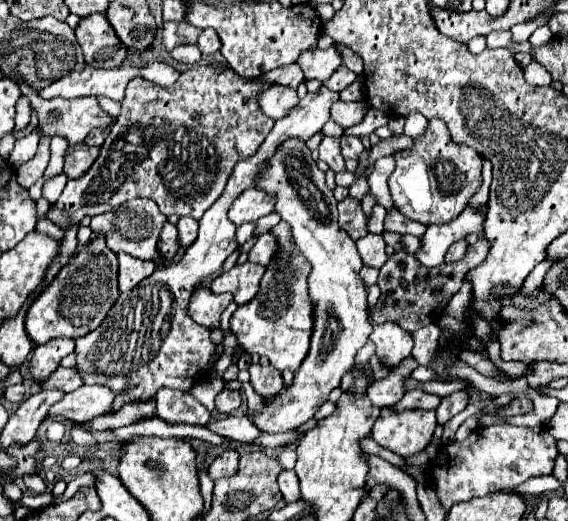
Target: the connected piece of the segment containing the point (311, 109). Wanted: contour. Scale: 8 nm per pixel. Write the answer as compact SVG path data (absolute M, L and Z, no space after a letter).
M321 86L317 94L307 94L303 100L299 100L299 104L293 106L285 118L275 120L273 130L255 156L235 164L223 196L199 218L199 236L187 248L183 258L177 264L155 268L155 272L147 276L143 284L135 286L131 292L119 294L119 300L113 304L107 320L103 320L95 332L75 340L75 370L81 374L83 384L99 384L115 392L111 414L125 404L153 400L155 392L165 386L189 392L191 386L199 381L199 374L209 370L209 362L218 360L215 344L209 340L211 332L189 318L187 306L193 288L217 272L225 258L239 246L235 240L235 224L231 224L227 216L229 206L245 188L255 186L255 172L267 164L283 140L309 140L315 132L319 132L329 120L329 108L335 100L339 100L339 94Z

